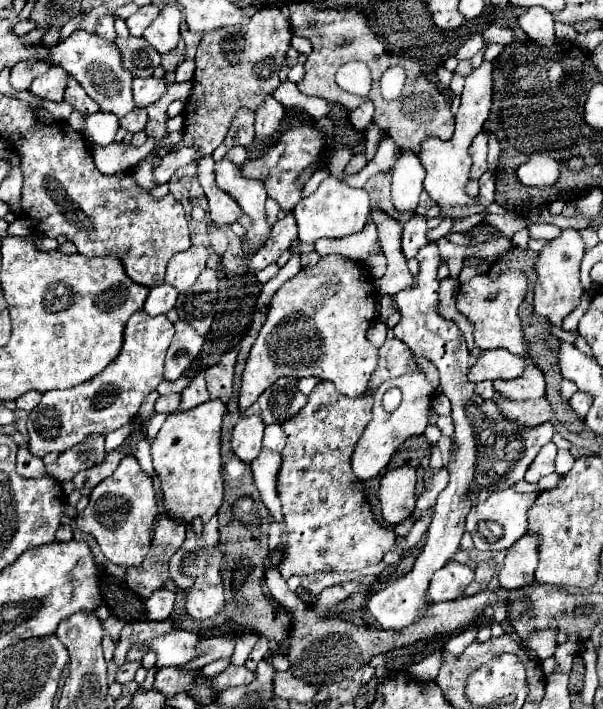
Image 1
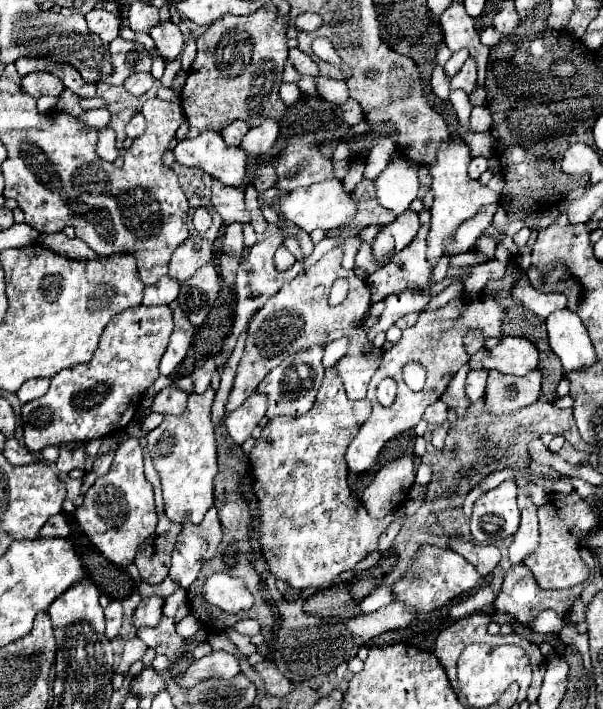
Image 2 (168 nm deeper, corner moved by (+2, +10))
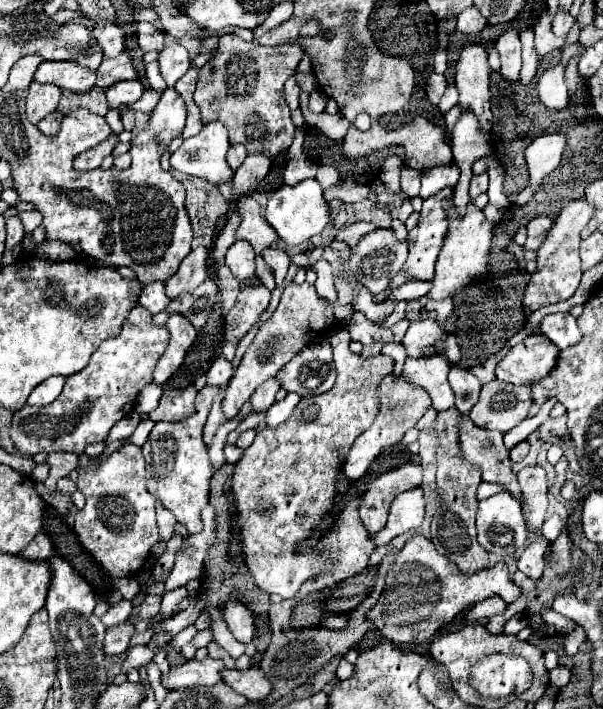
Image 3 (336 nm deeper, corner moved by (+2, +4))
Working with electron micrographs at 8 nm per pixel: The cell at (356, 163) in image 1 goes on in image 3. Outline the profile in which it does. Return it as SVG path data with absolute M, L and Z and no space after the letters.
M320 165L318 167L318 173L316 173L316 179L318 183L328 189L328 187L334 187L340 179L338 179L338 169L334 165Z

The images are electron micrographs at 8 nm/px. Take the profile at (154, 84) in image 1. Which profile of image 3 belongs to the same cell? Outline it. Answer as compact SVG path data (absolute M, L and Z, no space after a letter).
M126 81L126 83L116 83L106 91L108 105L114 109L118 105L128 105L136 103L144 93L144 85L140 81Z

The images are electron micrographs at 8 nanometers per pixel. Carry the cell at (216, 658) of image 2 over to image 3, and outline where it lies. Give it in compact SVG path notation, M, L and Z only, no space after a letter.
M206 657L204 661L186 661L180 667L172 667L166 675L162 675L162 685L166 689L188 689L196 685L216 685L222 681L222 671L224 663L222 659L212 659Z

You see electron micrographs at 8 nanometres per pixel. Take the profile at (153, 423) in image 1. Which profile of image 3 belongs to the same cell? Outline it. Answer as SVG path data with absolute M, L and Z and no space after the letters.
M144 419L144 421L140 421L138 423L138 427L136 427L136 431L132 433L132 437L130 437L130 441L134 443L134 445L144 445L144 441L148 439L148 435L150 435L150 431L152 431L152 427L154 427L156 423L154 421L150 421L150 419Z

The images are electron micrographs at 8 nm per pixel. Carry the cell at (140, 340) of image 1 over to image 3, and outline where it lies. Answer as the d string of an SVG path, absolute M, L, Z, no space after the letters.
M140 305L132 307L132 311L128 313L126 321L122 323L122 331L116 337L106 339L92 353L90 363L82 371L78 371L78 373L74 373L74 375L70 375L66 379L64 391L58 395L58 399L54 399L50 405L42 405L42 407L28 407L26 405L26 407L22 407L20 411L14 413L10 437L12 437L14 445L16 445L16 449L20 453L26 453L26 455L54 453L54 451L82 453L88 443L102 443L102 441L106 441L110 429L120 419L124 419L128 413L132 413L134 401L136 401L140 389L144 385L152 383L154 367L156 367L158 359L162 357L162 353L168 347L168 337L170 337L170 333L168 333L166 325L156 325L152 321L152 315L144 307L140 307Z

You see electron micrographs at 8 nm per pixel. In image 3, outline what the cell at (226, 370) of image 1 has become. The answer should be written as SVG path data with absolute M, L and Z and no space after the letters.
M248 283L240 289L238 299L230 313L226 315L226 333L224 333L224 347L222 355L224 359L232 361L238 341L260 321L262 313L266 311L270 303L272 291L264 283Z

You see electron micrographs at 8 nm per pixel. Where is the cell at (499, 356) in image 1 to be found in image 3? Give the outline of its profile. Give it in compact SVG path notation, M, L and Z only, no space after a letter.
M528 335L496 365L496 379L514 385L536 383L556 365L558 349L544 335Z

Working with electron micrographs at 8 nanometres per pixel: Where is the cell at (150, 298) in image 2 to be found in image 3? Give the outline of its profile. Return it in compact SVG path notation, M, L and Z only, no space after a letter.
M148 283L148 285L144 285L138 303L142 307L146 307L152 315L164 311L168 307L168 303L170 303L170 299L168 299L168 295L164 291L164 283Z

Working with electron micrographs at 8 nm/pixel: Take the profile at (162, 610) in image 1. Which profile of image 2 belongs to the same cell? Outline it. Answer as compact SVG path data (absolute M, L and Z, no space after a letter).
M146 597L138 603L138 607L134 609L132 615L132 623L136 629L140 627L154 627L158 625L160 617L162 617L162 607L164 607L164 599L160 597Z

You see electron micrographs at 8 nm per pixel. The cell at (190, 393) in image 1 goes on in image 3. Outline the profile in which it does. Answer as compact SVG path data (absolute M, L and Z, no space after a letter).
M216 359L216 363L206 373L206 385L222 385L232 377L232 365L226 359Z

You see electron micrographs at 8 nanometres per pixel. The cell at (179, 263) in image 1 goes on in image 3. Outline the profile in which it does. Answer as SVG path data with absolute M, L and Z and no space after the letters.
M204 245L192 249L190 255L186 255L186 259L180 263L180 269L166 281L166 295L174 299L182 293L194 291L212 273L208 261L210 251Z

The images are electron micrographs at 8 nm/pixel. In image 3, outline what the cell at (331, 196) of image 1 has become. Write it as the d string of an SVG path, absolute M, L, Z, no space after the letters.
M306 179L294 187L282 185L266 205L266 221L268 225L278 233L280 239L284 239L288 245L300 245L308 241L314 235L320 235L324 227L332 223L330 205L324 199L324 191L316 179Z

